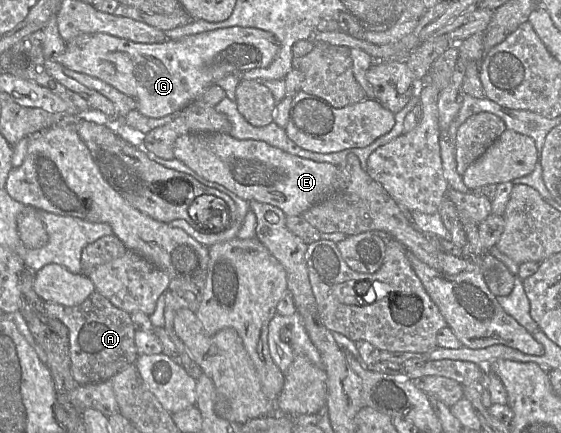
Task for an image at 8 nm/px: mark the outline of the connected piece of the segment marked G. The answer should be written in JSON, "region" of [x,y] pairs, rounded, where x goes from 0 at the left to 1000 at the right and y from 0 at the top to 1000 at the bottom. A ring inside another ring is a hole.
{"region":[[[415,60],[408,65],[378,69],[357,79],[337,81],[314,92],[303,90],[289,99],[273,99],[273,102],[242,99],[189,76],[155,76],[155,79],[139,81],[137,85],[130,88],[123,97],[118,97],[116,120],[102,132],[102,143],[107,145],[114,157],[121,157],[134,166],[150,169],[159,176],[169,178],[194,194],[212,212],[235,224],[242,233],[244,254],[251,263],[267,273],[287,273],[308,263],[316,256],[323,256],[324,252],[339,242],[344,233],[348,233],[351,226],[355,226],[369,203],[373,203],[376,196],[385,194],[387,187],[390,187],[392,182],[406,173],[430,176],[435,166],[446,159],[472,157],[480,152],[490,136],[496,118],[497,118],[497,102],[494,90],[485,76],[458,65],[447,65],[447,62]]]}

